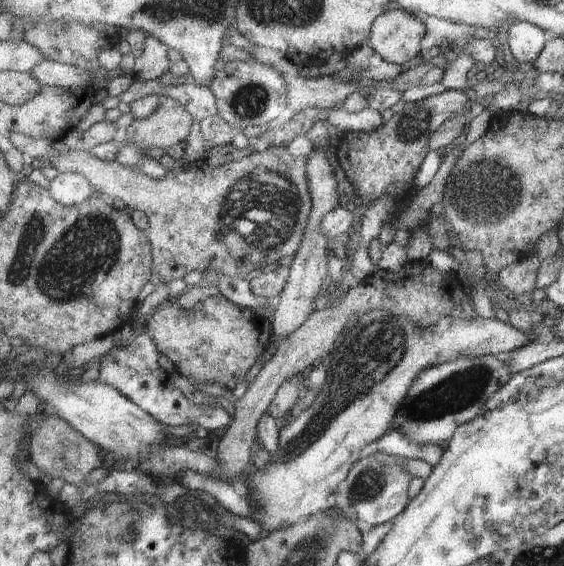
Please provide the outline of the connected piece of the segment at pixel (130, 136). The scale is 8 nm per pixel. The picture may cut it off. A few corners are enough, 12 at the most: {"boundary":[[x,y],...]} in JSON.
{"boundary":[[162,94],[152,116],[134,119],[126,143],[166,150],[190,136],[194,118]]}

